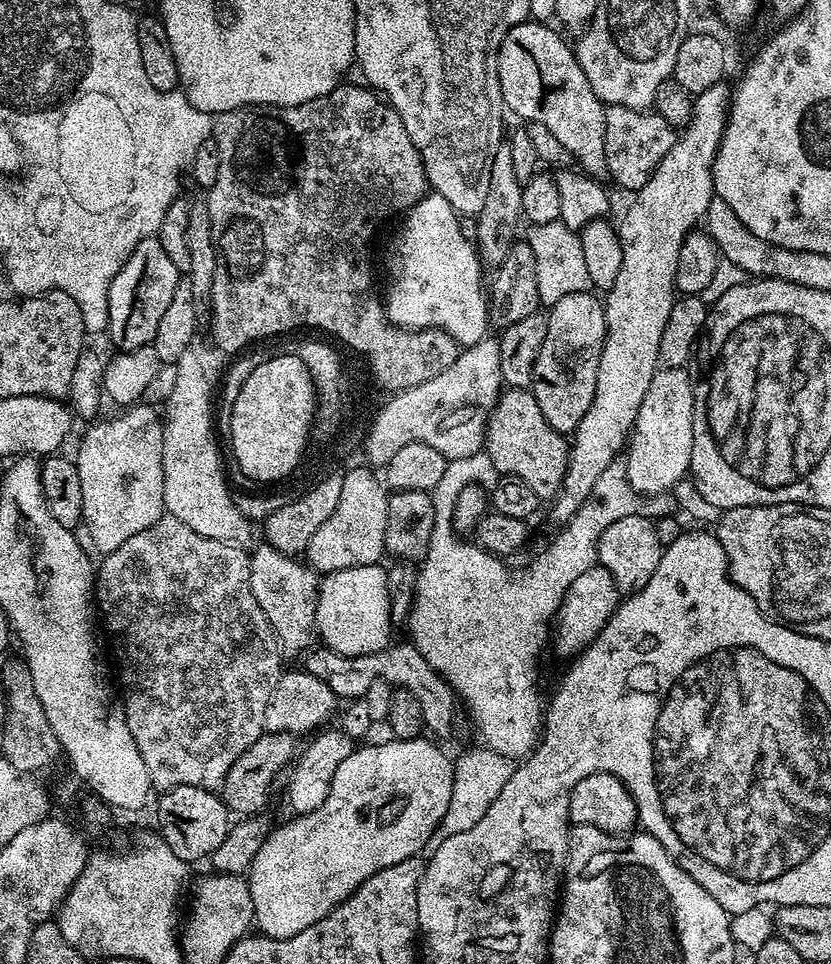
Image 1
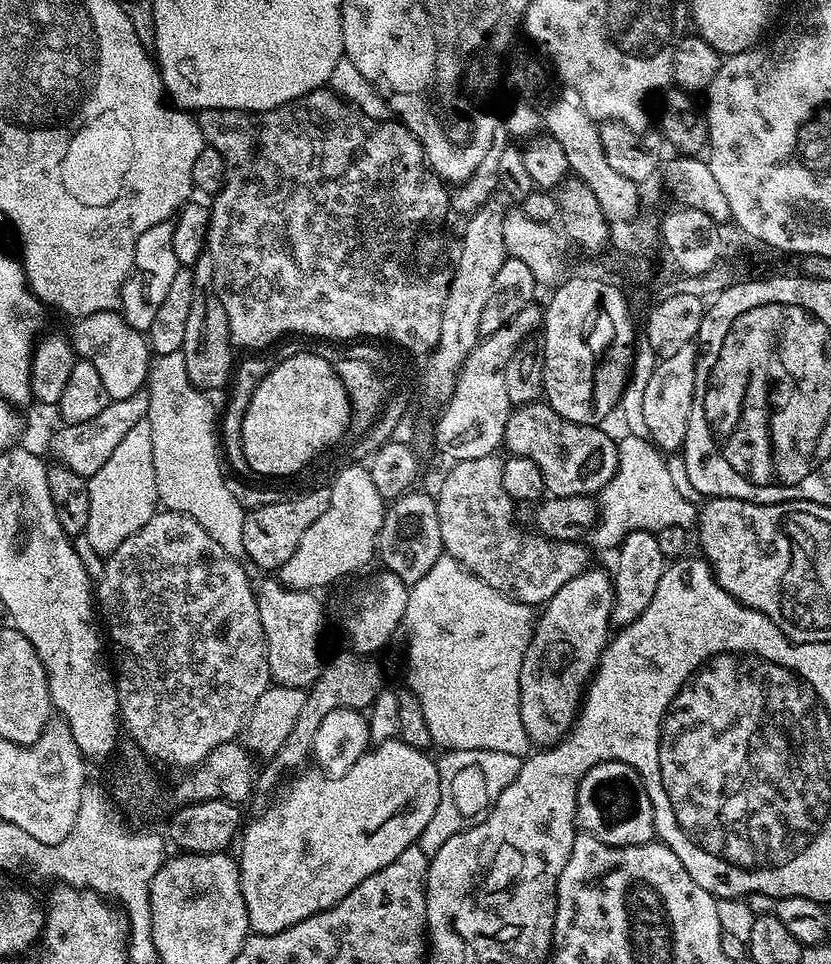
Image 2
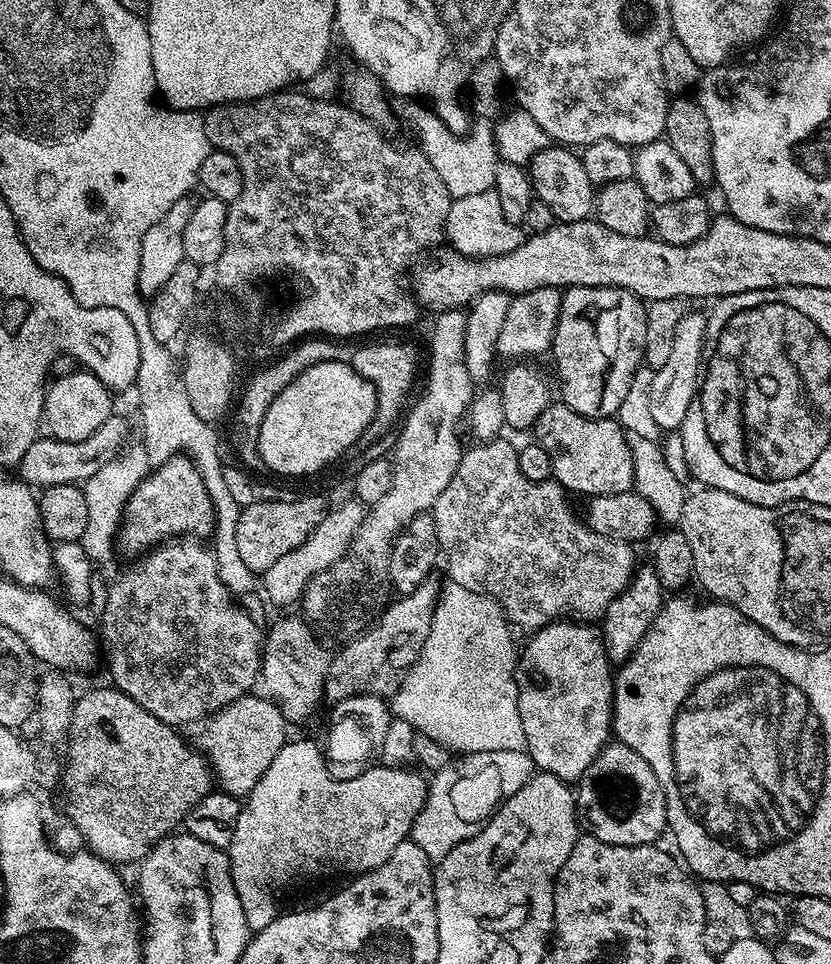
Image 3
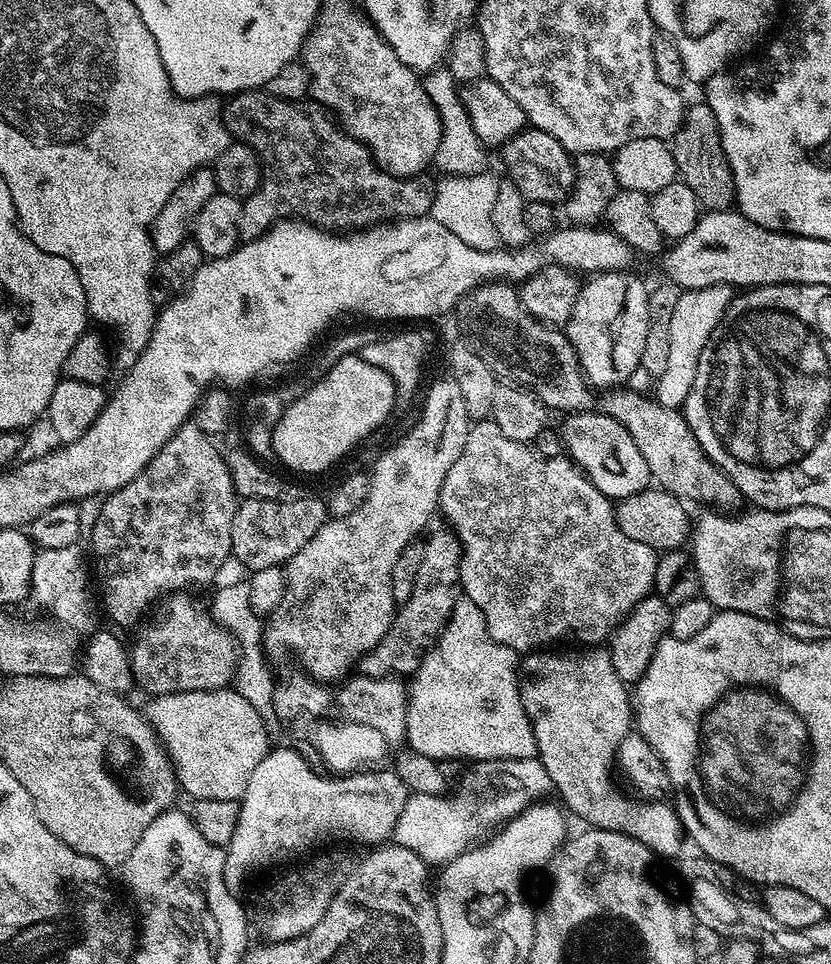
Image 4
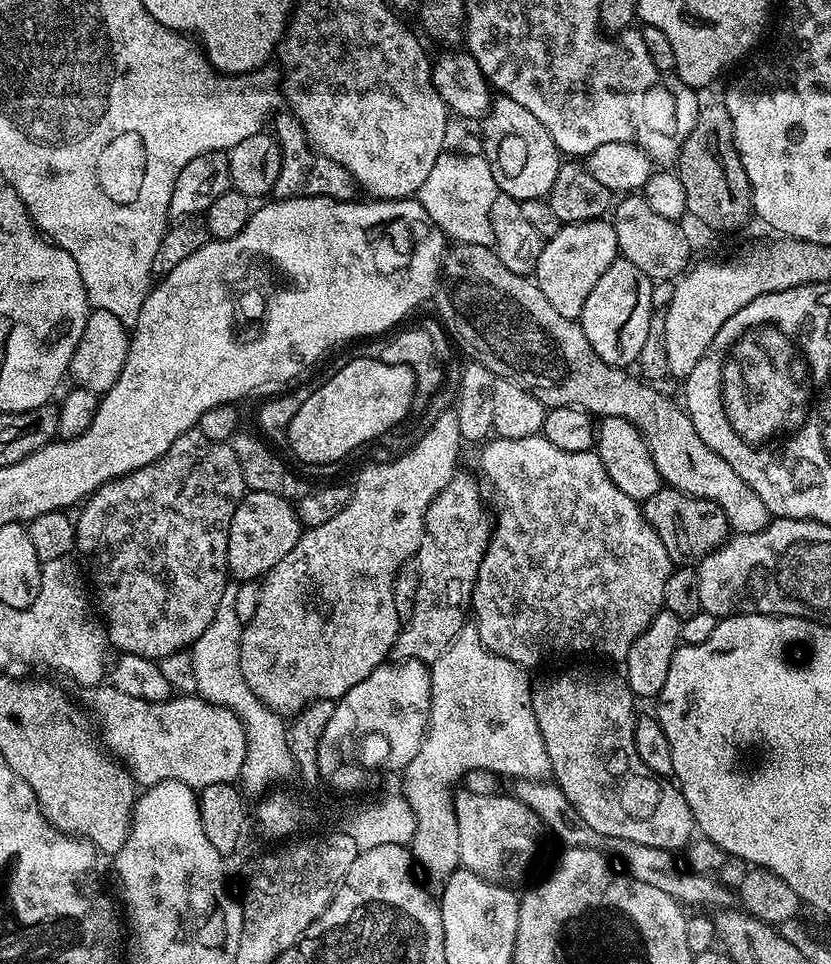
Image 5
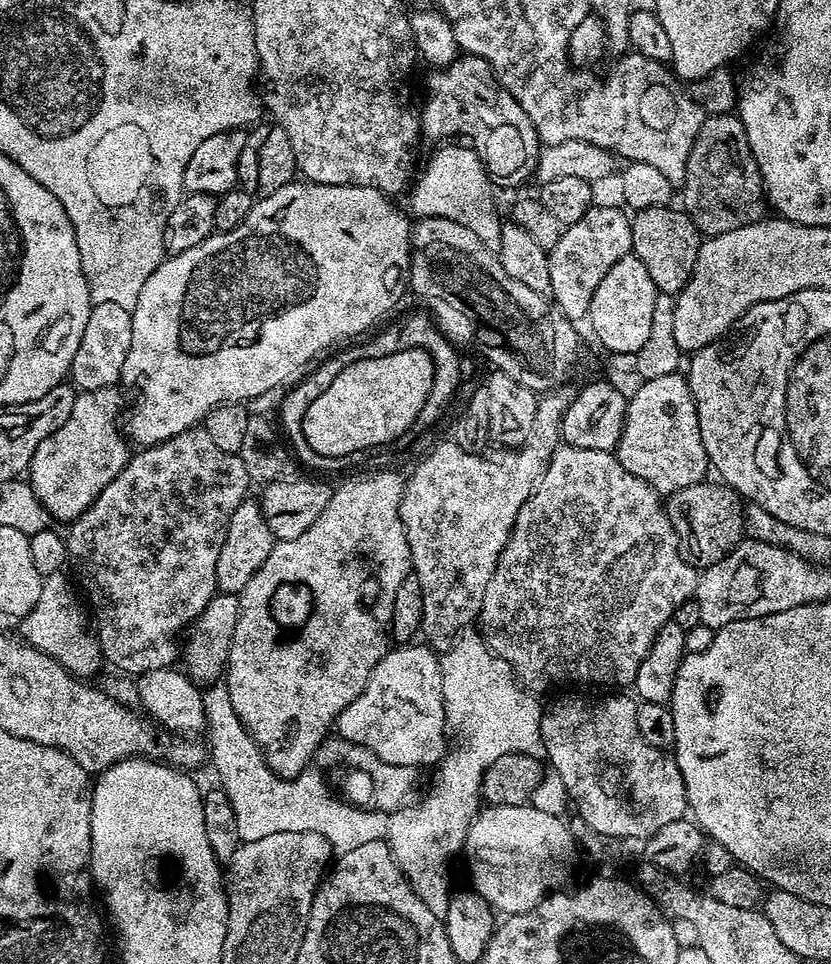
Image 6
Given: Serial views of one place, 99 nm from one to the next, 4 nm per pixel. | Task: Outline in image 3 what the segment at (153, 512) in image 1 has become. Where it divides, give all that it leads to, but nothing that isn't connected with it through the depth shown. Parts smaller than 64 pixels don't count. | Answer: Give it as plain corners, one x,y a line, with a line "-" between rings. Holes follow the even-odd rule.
140,442
129,443
94,478
85,480
82,487
86,494
86,534
82,534
79,544
85,548
93,565
108,564
112,560
112,551
117,551
116,533
120,530
120,519
124,517
124,508
128,505
130,494
147,478
150,471
146,450

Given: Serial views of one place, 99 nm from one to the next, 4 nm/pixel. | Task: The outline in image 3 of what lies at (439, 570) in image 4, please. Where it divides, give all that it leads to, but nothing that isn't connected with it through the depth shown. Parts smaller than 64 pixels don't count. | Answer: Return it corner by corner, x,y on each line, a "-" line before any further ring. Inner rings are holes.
429,578
410,594
396,598
396,601
380,616
380,624
373,626
369,632
352,640
340,653
328,661
328,673
324,683
324,700
335,706
351,696
370,694
391,698
400,689
402,677
412,669
426,634
430,634
430,622
434,618
436,601
440,599
441,581

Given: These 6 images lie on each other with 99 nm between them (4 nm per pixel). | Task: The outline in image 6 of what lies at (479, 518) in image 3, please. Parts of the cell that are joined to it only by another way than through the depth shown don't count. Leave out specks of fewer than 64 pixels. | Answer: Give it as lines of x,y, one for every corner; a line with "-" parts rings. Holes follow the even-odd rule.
561,446
553,454
546,474
532,491
527,504
522,506
516,524
512,527
512,536
500,555
500,562
490,582
486,582
486,594
482,594
480,603
478,631
492,653
510,669
515,683
529,694
541,694
555,684
568,683
601,684
604,690
628,690
635,685
638,666
642,666
642,658
646,658
658,630
662,630
662,626
675,617
676,608
682,602
695,597
697,579
697,569
685,560
680,550
680,539
670,522
661,493
642,478
630,474
630,470
626,470
626,466
622,466
622,462
612,452

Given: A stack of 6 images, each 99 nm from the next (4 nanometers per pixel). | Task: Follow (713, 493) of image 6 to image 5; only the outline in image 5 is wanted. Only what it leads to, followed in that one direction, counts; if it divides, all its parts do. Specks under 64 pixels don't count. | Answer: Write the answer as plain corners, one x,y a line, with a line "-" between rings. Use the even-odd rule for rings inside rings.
661,486
649,500
643,501
642,507
646,522
650,522
658,538
662,538
662,546
671,549
674,544
673,536
680,543
681,550
688,556
696,556
695,558
708,556
729,539
728,519
722,506
706,498
687,496
684,492
679,492
677,488

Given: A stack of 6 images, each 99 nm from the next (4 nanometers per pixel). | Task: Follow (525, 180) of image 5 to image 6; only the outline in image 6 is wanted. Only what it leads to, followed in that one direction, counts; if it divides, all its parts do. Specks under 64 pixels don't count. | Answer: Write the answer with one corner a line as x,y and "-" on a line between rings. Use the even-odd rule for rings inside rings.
461,54
453,64
429,73
424,109
421,107
418,112
421,133
432,140
440,140
436,142
469,136
471,147
488,169
489,177
497,181
520,180
527,172
529,175
530,165
537,159
541,147
540,135
526,110
518,106
516,99
496,79
492,67
482,58

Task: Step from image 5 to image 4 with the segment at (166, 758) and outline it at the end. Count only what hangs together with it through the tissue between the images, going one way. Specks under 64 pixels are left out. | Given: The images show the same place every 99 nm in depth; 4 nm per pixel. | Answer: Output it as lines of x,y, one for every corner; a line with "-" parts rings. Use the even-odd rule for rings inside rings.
229,686
219,688
218,690
196,690
194,692
171,692
166,696
152,696
148,705
143,705
142,711
146,719
150,722
150,726
156,732
156,736
160,739
164,749
168,751
168,757
172,759
172,769
176,771
176,783
181,789
184,788
189,792
192,800
205,800
206,798
222,798
223,800
241,800
246,790
246,782
250,782
250,774
254,774
254,769
258,767
258,762
262,762
262,758
270,750
268,744
268,728
264,725
265,717
254,706
250,706
250,702
246,702
246,698
242,698
242,694
236,692
235,687

